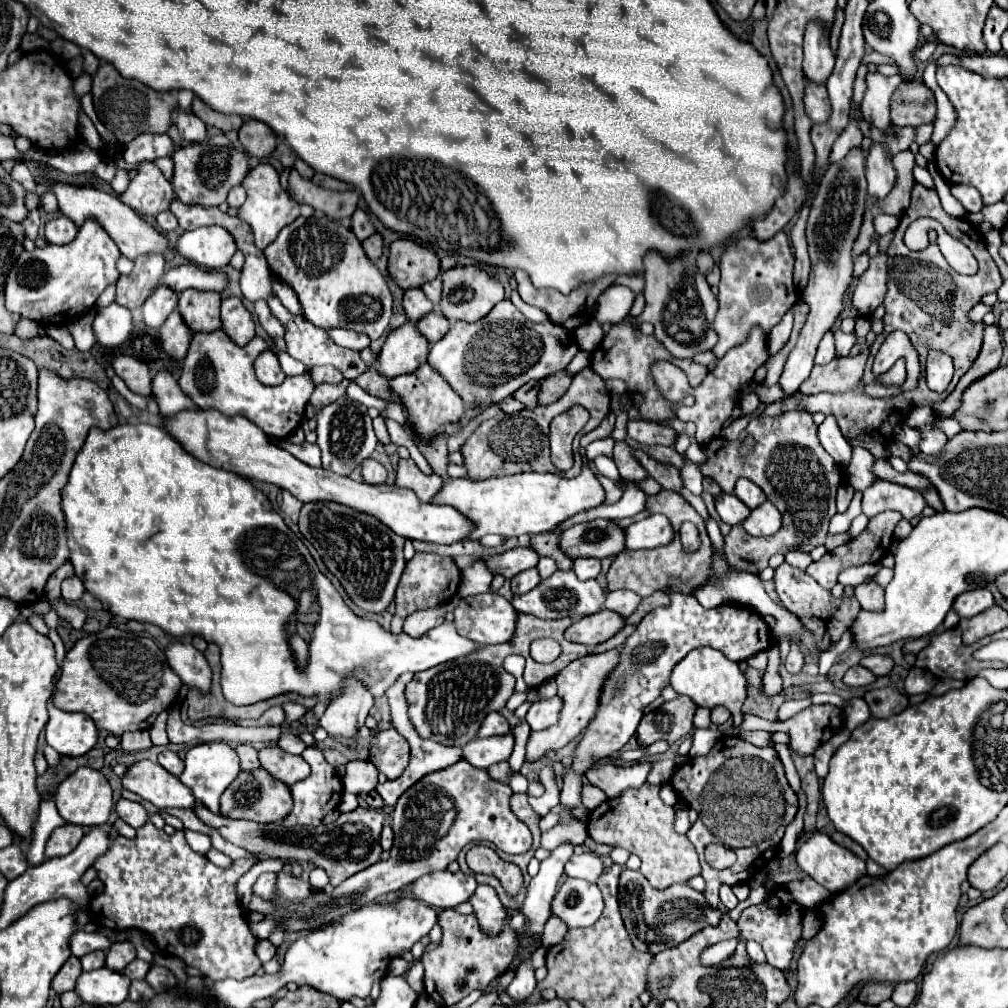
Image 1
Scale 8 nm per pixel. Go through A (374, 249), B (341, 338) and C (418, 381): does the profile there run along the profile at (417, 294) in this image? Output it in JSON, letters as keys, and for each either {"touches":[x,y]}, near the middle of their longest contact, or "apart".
{"A":"apart","B":"apart","C":"apart"}

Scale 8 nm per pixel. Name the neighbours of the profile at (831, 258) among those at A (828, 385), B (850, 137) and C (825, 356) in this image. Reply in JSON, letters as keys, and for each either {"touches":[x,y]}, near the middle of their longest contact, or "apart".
{"A":{"touches":[807,377]},"B":{"touches":[846,154]},"C":{"touches":[818,346]}}

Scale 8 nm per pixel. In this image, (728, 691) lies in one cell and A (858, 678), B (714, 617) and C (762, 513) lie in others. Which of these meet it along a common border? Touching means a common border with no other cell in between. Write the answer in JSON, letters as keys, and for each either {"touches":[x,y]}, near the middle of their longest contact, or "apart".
{"A":"apart","B":{"touches":[699,647]},"C":"apart"}

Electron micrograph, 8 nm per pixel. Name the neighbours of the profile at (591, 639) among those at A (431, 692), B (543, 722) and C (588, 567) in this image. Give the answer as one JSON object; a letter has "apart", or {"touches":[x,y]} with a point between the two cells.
{"A":{"touches":[573,641]},"B":"apart","C":"apart"}

